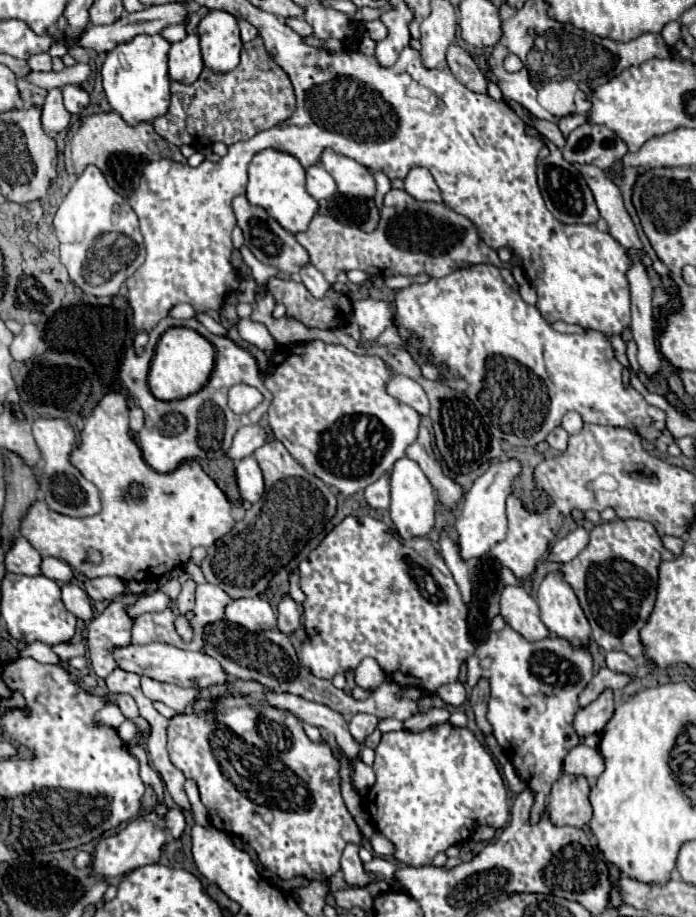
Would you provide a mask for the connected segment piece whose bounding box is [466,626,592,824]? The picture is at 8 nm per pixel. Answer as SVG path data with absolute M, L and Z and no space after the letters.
M514 628L490 632L474 656L466 660L468 684L480 678L490 680L488 720L494 728L494 738L504 754L516 766L520 778L536 794L536 804L530 822L538 822L552 784L562 776L564 756L580 742L574 730L576 698L592 678L592 656L586 648L576 648L560 636L548 636L538 642L528 642Z

